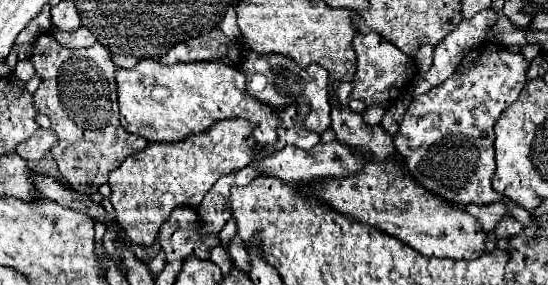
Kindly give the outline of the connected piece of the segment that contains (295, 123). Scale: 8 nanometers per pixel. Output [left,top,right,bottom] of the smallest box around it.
[263,104,319,156]

